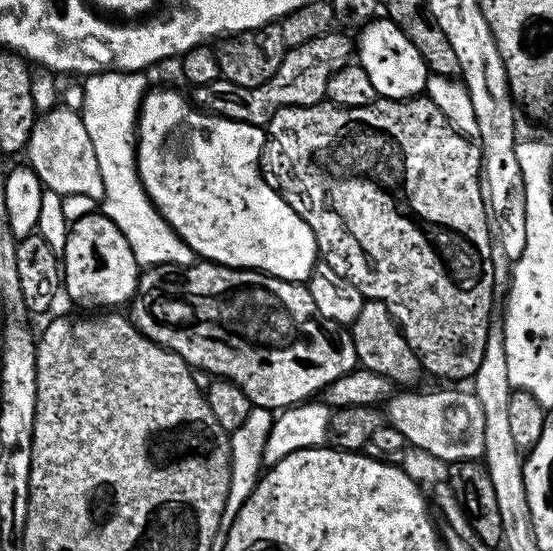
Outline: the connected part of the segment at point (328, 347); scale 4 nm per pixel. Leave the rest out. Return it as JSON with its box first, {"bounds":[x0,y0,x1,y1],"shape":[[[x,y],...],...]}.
{"bounds":[130,262,357,410],"shape":[[[193,262],[183,269],[184,277],[180,281],[172,280],[168,284],[168,293],[152,292],[148,296],[148,288],[144,282],[137,283],[136,294],[130,301],[132,308],[131,323],[142,335],[156,344],[162,345],[170,352],[176,353],[183,358],[185,364],[195,366],[200,364],[204,372],[213,372],[211,375],[216,378],[223,378],[235,383],[244,391],[246,398],[253,408],[269,408],[271,410],[289,409],[293,405],[301,405],[311,401],[317,394],[323,393],[329,384],[333,384],[338,378],[342,378],[346,373],[353,371],[357,367],[355,347],[352,345],[351,335],[344,334],[337,346],[326,333],[320,329],[321,321],[314,315],[313,304],[311,300],[311,290],[307,283],[293,282],[290,280],[280,280],[276,276],[263,274],[257,270],[245,270],[242,268],[227,268],[217,266],[211,262]]]}

